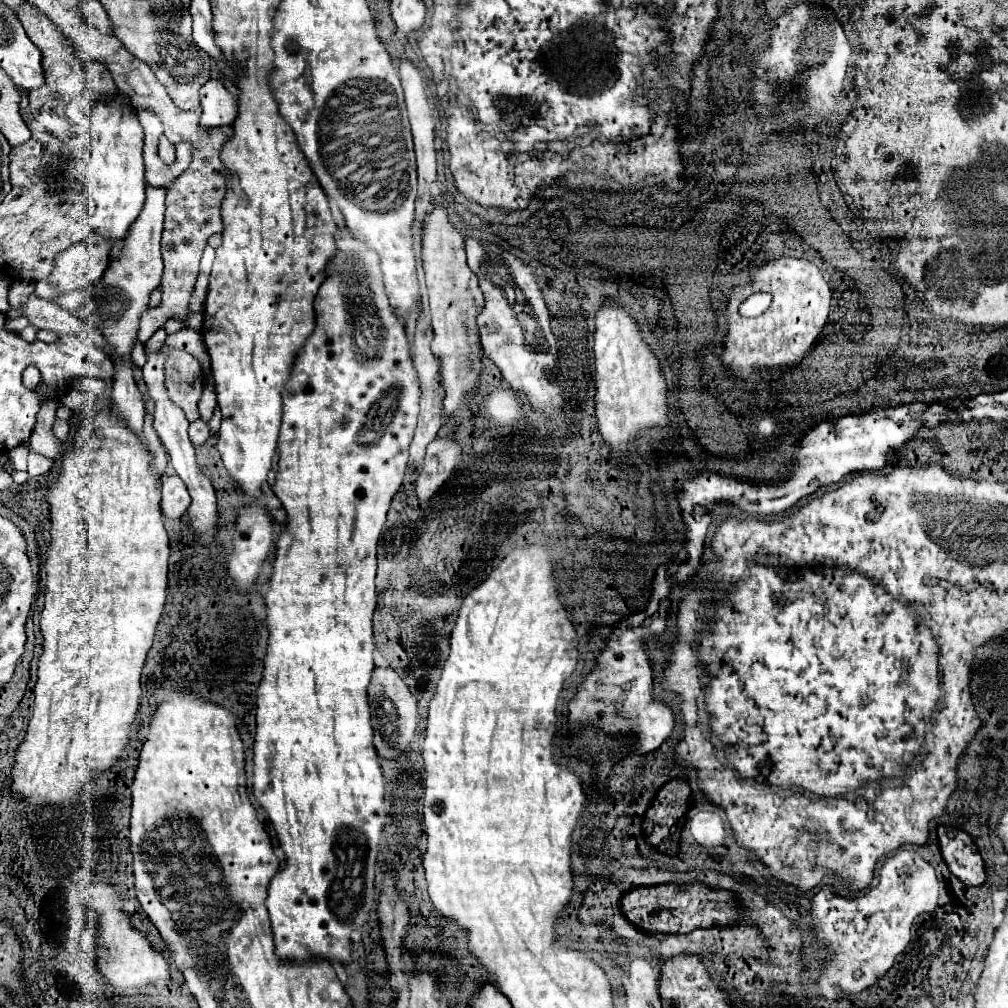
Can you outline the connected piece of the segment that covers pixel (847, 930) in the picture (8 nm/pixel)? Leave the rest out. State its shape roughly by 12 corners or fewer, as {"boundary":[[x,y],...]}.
{"boundary":[[917,851],[883,861],[861,897],[829,885],[813,919],[829,963],[815,995],[861,993],[937,907],[935,869]]}

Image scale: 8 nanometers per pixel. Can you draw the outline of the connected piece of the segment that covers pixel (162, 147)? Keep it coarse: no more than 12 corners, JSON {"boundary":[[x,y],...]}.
{"boundary":[[164,135],[158,154],[166,164],[176,159],[175,147]]}

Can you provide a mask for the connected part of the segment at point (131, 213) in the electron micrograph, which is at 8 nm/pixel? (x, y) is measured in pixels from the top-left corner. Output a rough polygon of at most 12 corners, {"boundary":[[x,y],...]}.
{"boundary":[[119,97],[89,117],[89,225],[119,247],[145,203],[143,127]]}

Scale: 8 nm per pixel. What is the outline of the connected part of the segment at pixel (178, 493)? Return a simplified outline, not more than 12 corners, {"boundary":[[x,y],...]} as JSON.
{"boundary":[[163,477],[161,509],[171,519],[191,505],[179,477]]}

